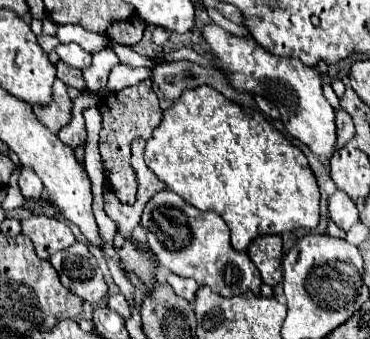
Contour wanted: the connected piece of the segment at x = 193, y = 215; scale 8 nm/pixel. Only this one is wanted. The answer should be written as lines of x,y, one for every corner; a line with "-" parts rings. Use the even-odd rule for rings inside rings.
171,190
157,192
143,210
141,226
147,232
147,244
159,264
177,276
193,278
199,286
209,286
221,296
239,296
243,292
259,294
261,276
245,252
237,252
229,242
229,228
215,212
201,212
181,200

